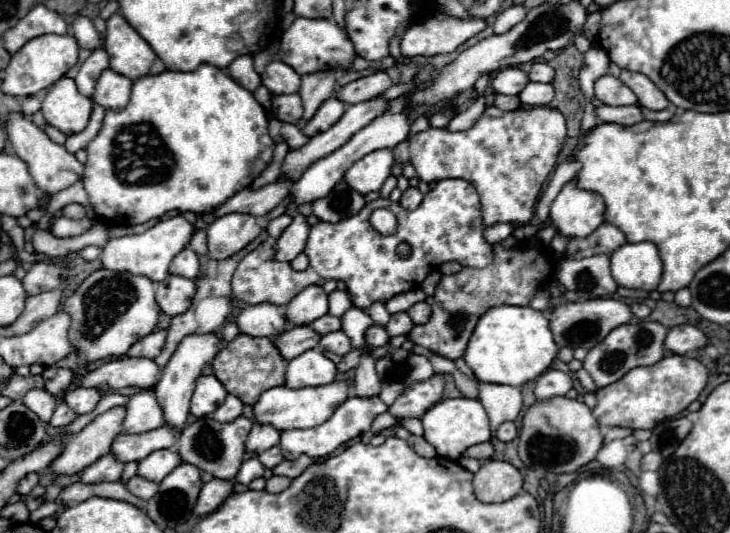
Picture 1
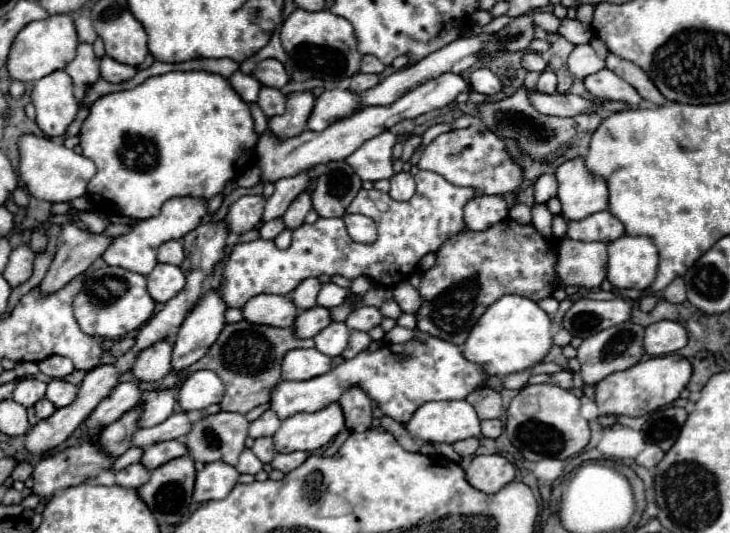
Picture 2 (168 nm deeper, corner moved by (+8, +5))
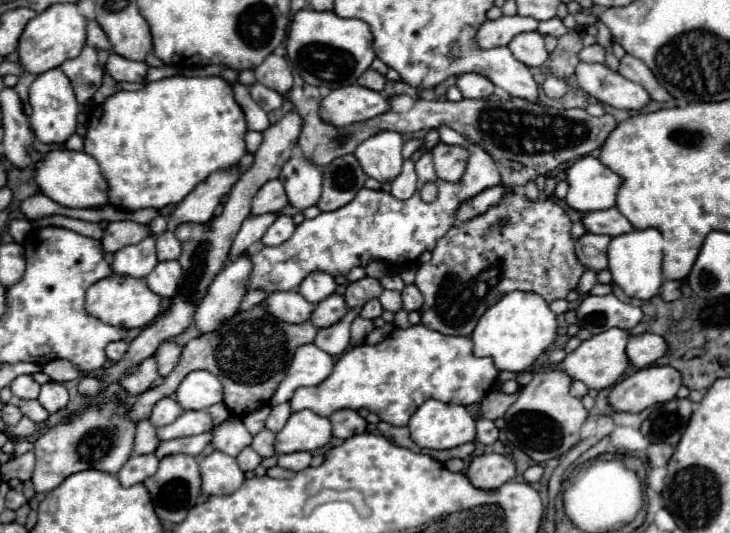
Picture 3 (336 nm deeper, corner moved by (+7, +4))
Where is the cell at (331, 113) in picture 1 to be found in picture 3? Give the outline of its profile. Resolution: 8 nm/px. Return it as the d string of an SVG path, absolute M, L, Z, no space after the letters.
M358 84L332 90L320 104L322 120L338 128L370 120L388 110L390 100L382 92L366 90L364 86Z

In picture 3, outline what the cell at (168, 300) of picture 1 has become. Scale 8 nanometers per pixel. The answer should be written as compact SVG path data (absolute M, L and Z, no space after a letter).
M178 260L160 262L148 276L146 282L152 292L156 292L162 298L170 298L174 290L178 288L178 278L182 276L182 268L178 266Z

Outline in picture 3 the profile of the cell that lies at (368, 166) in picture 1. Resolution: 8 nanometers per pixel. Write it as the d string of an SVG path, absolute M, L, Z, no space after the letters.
M382 132L362 142L354 156L370 178L378 182L392 182L402 170L402 144L402 134Z

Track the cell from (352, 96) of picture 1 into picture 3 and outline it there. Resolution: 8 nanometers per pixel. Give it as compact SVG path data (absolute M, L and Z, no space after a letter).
M368 68L360 78L358 78L358 84L360 86L366 86L366 88L370 88L370 90L384 90L384 84L386 84L386 78L382 76L382 74L378 74L376 70L372 70L372 68Z

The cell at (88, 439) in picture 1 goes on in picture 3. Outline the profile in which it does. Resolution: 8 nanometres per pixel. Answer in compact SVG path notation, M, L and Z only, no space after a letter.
M150 356L146 358L138 370L134 374L128 374L126 378L122 378L122 386L128 394L136 396L136 394L142 394L146 390L150 390L154 386L154 382L158 380L158 364L156 364L156 358Z

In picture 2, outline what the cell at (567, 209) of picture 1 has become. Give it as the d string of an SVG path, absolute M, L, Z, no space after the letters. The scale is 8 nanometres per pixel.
M571 159L557 167L557 199L561 201L561 217L565 221L581 221L593 213L607 209L607 185L601 177L593 177L583 159Z

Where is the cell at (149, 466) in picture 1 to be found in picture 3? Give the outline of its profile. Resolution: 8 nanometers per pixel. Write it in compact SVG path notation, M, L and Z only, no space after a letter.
M212 430L198 434L198 436L186 436L186 438L174 438L174 440L166 440L158 446L158 450L154 452L158 458L170 456L170 454L190 454L190 456L198 456L212 440Z

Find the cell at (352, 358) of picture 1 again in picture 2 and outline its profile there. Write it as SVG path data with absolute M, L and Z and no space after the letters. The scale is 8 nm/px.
M351 331L351 335L349 335L349 345L347 345L347 349L341 353L341 357L343 357L343 359L353 359L357 353L365 351L365 349L369 347L369 343L371 343L371 337L369 337L367 333Z

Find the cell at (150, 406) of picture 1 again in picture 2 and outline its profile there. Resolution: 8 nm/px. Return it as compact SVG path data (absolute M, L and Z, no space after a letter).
M179 381L173 389L145 389L145 391L141 391L139 401L145 401L145 409L141 409L141 427L159 425L173 413L173 405L177 401L181 383L183 381Z

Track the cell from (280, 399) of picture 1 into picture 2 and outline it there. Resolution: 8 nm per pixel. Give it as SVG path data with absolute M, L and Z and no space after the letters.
M427 337L425 343L413 339L403 345L383 345L373 353L361 351L357 357L343 361L329 373L307 381L281 381L273 387L269 407L279 419L287 419L295 413L315 413L339 401L345 389L359 385L377 401L383 415L405 423L427 401L465 399L479 387L483 377L485 375L479 365L467 361L457 345L437 337Z

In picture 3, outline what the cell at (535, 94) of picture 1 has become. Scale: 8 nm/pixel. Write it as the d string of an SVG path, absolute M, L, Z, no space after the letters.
M550 76L546 78L546 82L542 84L542 90L548 98L562 98L570 88L570 80L568 78L556 78L556 76Z

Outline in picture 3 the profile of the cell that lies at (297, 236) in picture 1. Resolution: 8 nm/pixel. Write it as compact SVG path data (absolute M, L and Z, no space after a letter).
M292 156L284 164L278 178L284 182L288 202L292 206L304 210L318 202L322 190L322 170L312 160L304 156Z

